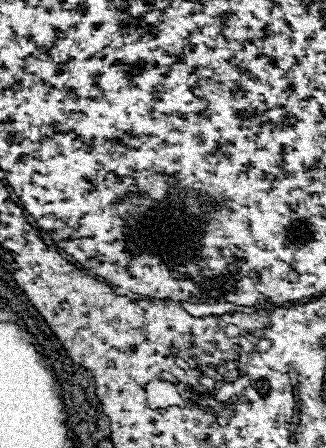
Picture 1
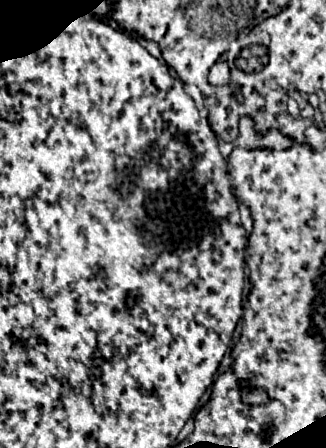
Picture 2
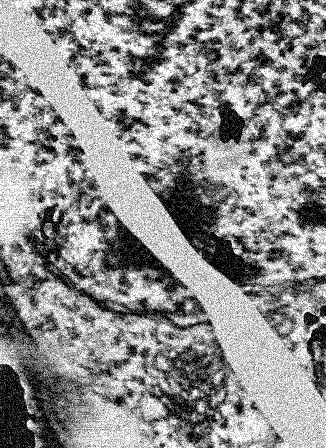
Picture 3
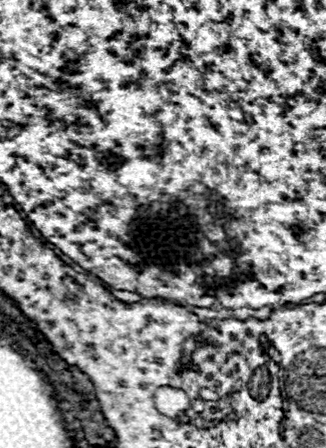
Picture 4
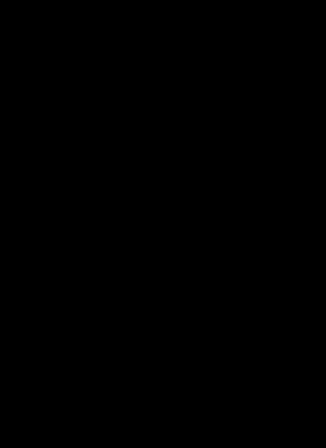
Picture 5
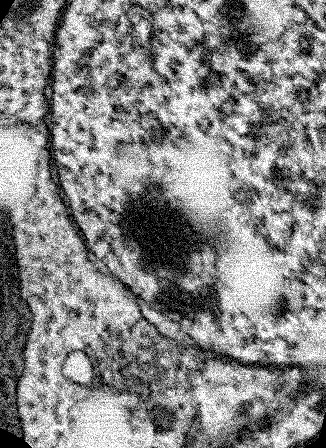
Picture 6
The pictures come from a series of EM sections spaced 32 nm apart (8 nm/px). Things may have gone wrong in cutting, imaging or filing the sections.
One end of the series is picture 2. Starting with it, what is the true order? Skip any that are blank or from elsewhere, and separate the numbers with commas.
2, 4, 6, 1, 3

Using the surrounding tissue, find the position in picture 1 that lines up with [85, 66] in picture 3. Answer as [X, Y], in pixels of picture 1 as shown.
[74, 77]

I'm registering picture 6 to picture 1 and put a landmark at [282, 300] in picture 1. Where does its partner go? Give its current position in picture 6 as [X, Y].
[228, 352]

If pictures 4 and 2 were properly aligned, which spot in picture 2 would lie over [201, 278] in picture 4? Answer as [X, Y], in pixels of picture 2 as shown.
[193, 166]

